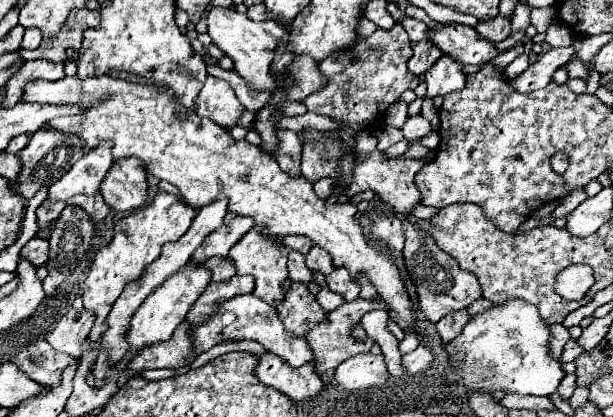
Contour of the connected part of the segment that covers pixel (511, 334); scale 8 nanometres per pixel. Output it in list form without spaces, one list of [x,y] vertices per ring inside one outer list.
[[[509,300],[473,316],[463,332],[445,346],[445,352],[447,358],[453,360],[459,384],[467,392],[489,392],[495,400],[509,392],[549,396],[565,376],[561,362],[547,354],[549,338],[551,330],[533,304],[525,300]]]

